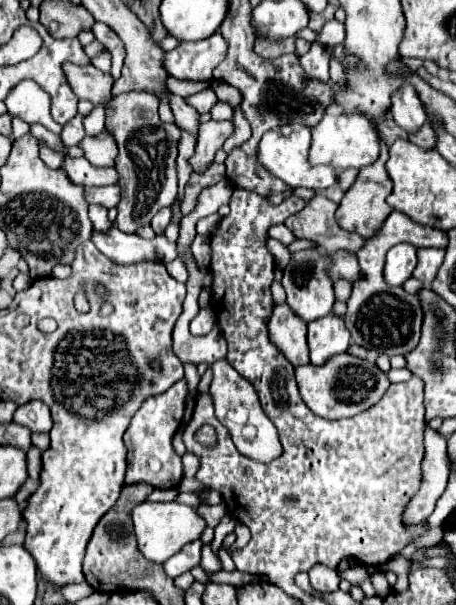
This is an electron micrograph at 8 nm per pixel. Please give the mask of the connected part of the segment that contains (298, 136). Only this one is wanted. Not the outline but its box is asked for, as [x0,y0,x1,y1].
[258,126,336,190]

